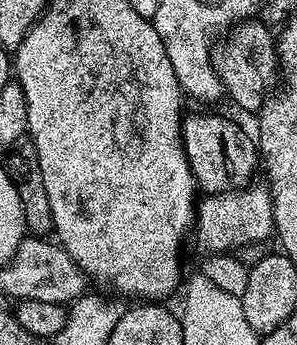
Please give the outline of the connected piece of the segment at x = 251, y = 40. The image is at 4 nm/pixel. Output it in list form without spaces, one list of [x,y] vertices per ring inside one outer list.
[[[248,18],[236,23],[211,50],[211,64],[223,84],[226,99],[231,99],[237,107],[251,114],[258,113],[262,108],[280,75],[275,41],[272,29],[262,19]]]

